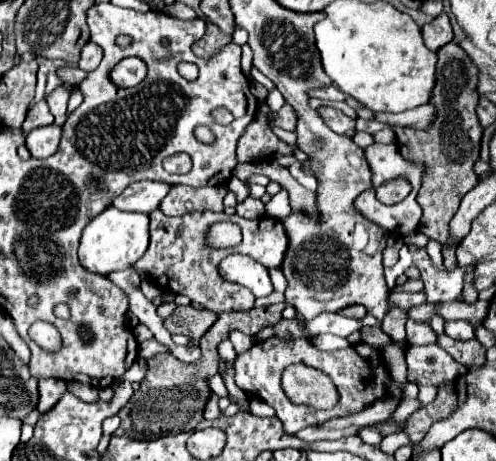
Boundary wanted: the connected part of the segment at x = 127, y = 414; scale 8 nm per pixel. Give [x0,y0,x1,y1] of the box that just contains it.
[116,302,286,440]

